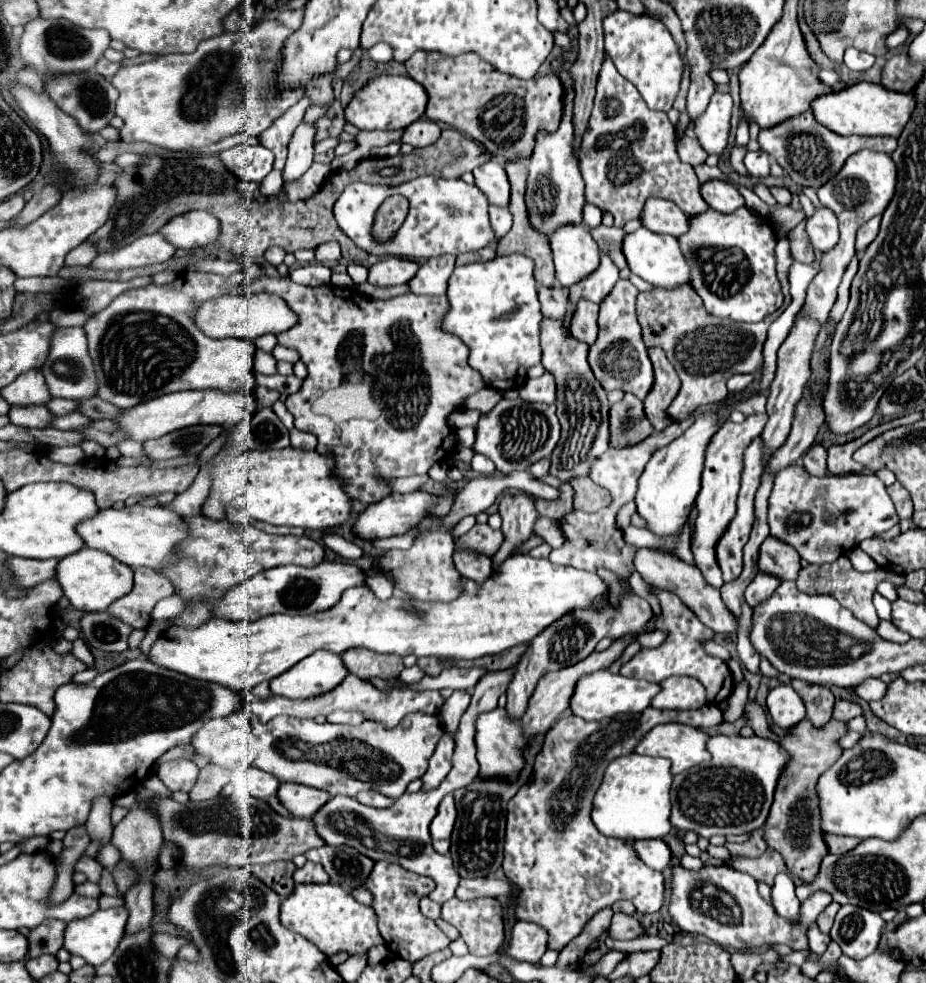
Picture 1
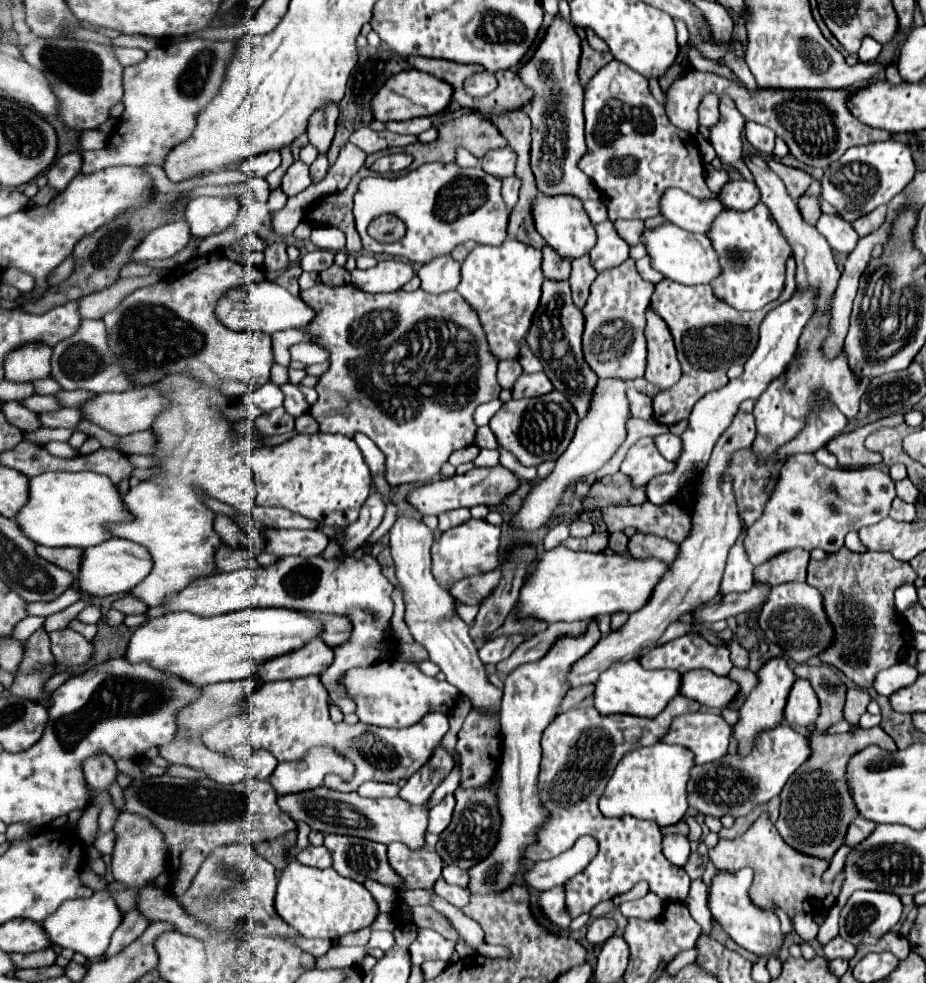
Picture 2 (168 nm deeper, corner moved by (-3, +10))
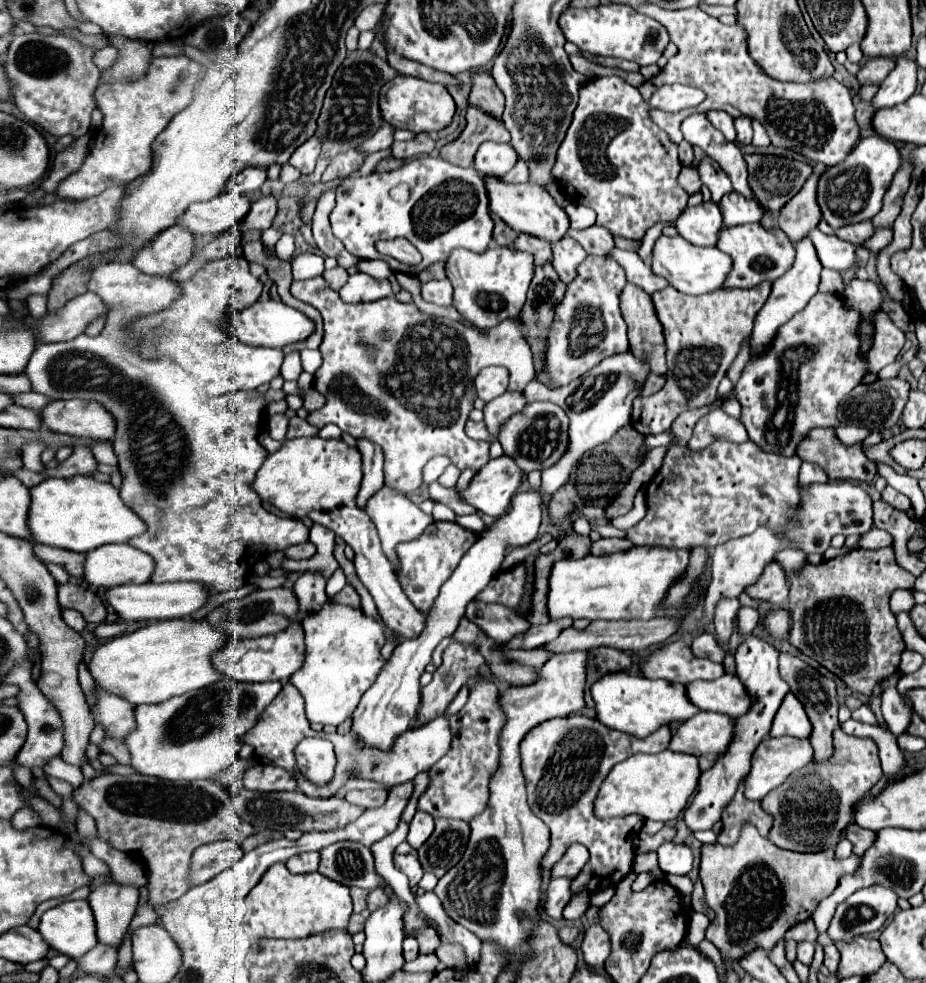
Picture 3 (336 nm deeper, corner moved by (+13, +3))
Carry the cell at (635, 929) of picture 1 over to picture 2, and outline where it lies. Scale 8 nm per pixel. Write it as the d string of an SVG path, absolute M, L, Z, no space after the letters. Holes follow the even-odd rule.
M598 917L590 923L588 927L588 941L590 943L604 943L608 937L612 937L616 933L618 923L610 917Z

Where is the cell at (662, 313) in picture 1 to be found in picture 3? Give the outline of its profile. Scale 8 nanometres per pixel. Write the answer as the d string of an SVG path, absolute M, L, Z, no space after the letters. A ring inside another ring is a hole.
M762 282L756 288L720 288L700 296L688 296L668 286L652 294L652 302L664 326L668 344L668 380L660 392L634 400L632 426L642 436L666 432L684 410L702 408L716 402L716 388L736 358L740 342L750 336L754 318L770 296L770 286L770 282Z

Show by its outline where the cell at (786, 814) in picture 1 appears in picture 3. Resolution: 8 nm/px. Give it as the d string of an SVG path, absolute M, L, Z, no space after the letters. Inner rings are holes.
M836 728L834 754L828 762L810 762L780 788L768 792L762 808L774 816L768 838L784 850L820 852L834 848L842 830L852 822L854 806L882 780L878 748L870 738L858 738Z

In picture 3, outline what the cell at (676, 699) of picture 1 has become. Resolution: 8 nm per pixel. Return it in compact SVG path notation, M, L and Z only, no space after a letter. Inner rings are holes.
M724 674L718 680L698 680L686 686L688 698L700 710L722 712L728 716L742 716L752 706L752 698L748 696L740 678L732 674Z

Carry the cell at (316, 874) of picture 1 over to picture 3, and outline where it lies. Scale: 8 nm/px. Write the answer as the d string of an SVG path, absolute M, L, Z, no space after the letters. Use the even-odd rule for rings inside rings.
M304 852L304 854L292 856L286 862L286 866L288 866L290 872L306 874L306 872L316 872L318 870L318 862L320 862L320 854L318 852Z

